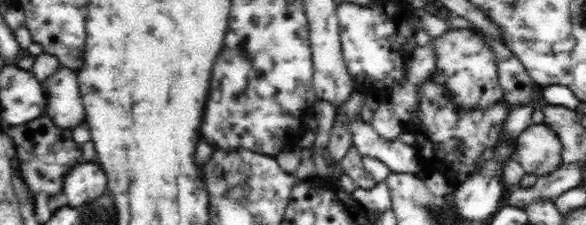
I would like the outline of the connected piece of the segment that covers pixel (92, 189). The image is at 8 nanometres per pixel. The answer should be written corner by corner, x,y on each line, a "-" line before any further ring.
82,161
64,177
63,190
72,208
96,201
107,193
107,173
97,162

